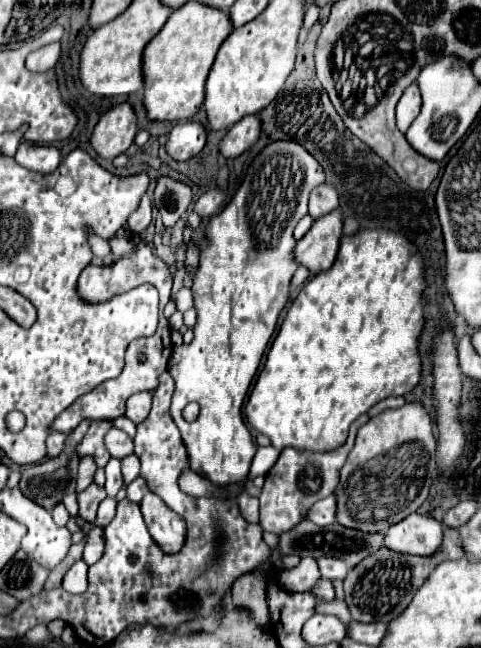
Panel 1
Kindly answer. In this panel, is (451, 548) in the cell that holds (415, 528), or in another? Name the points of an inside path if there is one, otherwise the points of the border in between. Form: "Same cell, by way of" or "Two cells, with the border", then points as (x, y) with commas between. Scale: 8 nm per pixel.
Two cells, with the border (384, 546), (397, 550), (399, 553), (420, 556), (433, 555), (441, 546), (444, 526)

